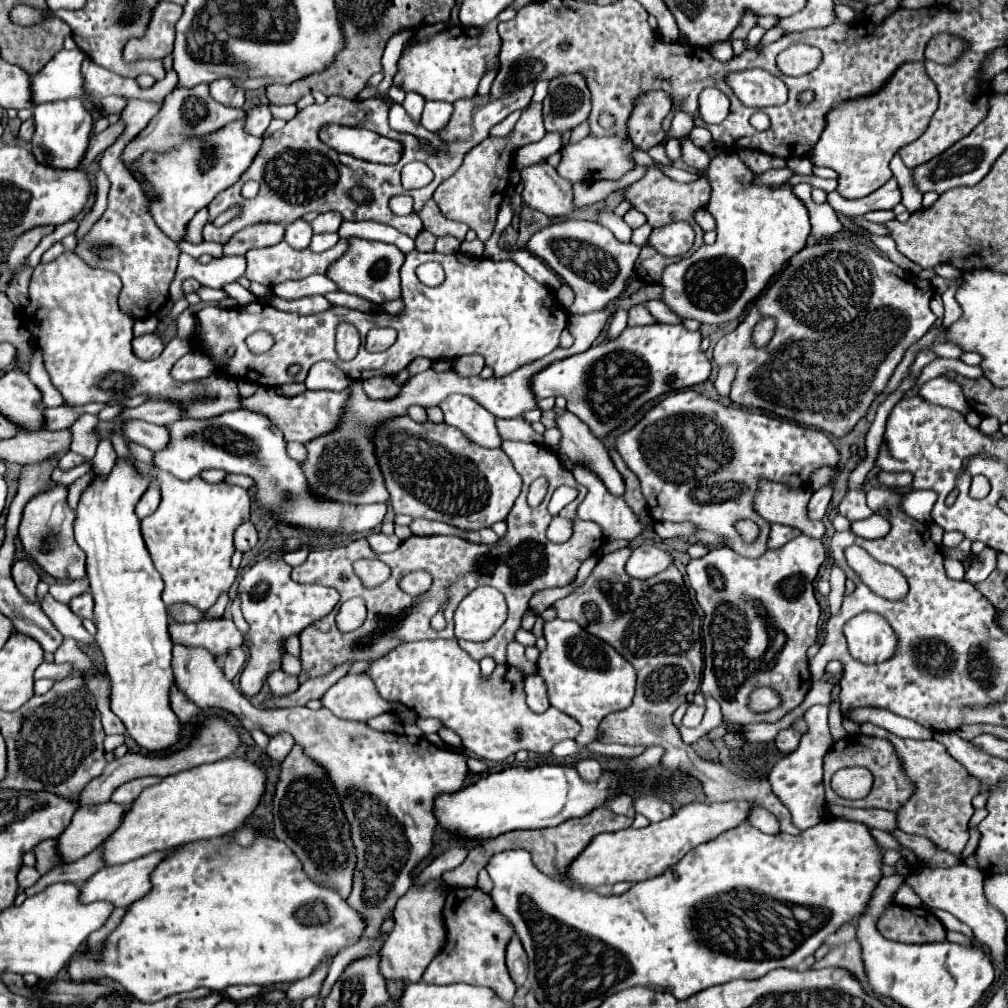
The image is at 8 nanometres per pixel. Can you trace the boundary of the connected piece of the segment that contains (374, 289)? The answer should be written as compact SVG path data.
M349 238L349 252L339 258L339 262L331 264L331 270L327 270L327 276L337 282L341 292L363 296L375 304L381 304L385 300L399 298L399 268L403 264L405 254L393 244L385 242L373 242L373 240L359 240Z

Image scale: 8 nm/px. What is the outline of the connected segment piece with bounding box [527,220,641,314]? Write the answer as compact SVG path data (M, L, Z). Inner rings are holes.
M565 220L535 232L527 242L527 250L541 258L555 274L561 276L567 286L573 288L575 302L571 306L571 312L589 314L601 310L607 302L621 294L625 280L633 272L633 264L641 248L631 242L617 242L615 236L597 222Z

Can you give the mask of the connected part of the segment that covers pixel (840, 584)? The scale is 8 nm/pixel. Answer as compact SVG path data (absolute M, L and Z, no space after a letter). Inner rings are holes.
M834 562L829 579L831 592L828 596L831 615L836 615L840 611L844 597L845 581L845 573L839 568L838 564Z

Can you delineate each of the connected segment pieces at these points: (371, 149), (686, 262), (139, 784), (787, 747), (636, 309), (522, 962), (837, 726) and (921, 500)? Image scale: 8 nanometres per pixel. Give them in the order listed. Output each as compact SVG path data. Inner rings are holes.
M327 126L327 130L323 130L321 138L333 150L339 150L343 154L351 154L351 156L367 160L367 162L397 164L401 158L401 144L399 142L385 138L385 136L379 136L371 130Z
M723 150L711 160L707 168L707 180L711 184L711 200L707 204L707 210L717 222L717 242L711 246L703 244L691 256L667 266L661 278L661 284L665 286L663 300L681 318L693 318L703 324L725 324L739 318L745 312L747 304L765 290L769 280L789 262L789 258L805 248L811 224L803 202L793 196L789 184L783 184L779 190L771 190L769 186L751 184L753 176L755 174L745 168L735 152Z
M147 776L147 778L137 778L137 780L131 780L131 782L127 782L127 784L121 784L121 786L113 792L111 802L121 804L121 806L129 806L129 804L133 802L133 798L141 794L143 788L153 786L153 784L157 784L157 782L161 782L161 778Z
M787 728L787 730L779 732L779 736L775 738L775 744L777 744L777 748L779 748L781 754L791 754L797 748L799 738L801 738L801 734L797 730Z
M641 304L629 308L629 326L645 326L645 324L653 324L655 318L649 314L649 310Z
M513 936L507 946L507 968L515 984L523 986L527 982L527 954L517 936Z
M835 684L831 693L834 704L831 704L830 712L828 715L828 725L830 733L835 741L843 739L847 735L847 732L843 728L842 724L842 716L840 712L841 702L839 699L839 692L840 692L840 685Z
M911 490L903 498L903 510L919 522L931 522L931 508L937 500L935 492Z

